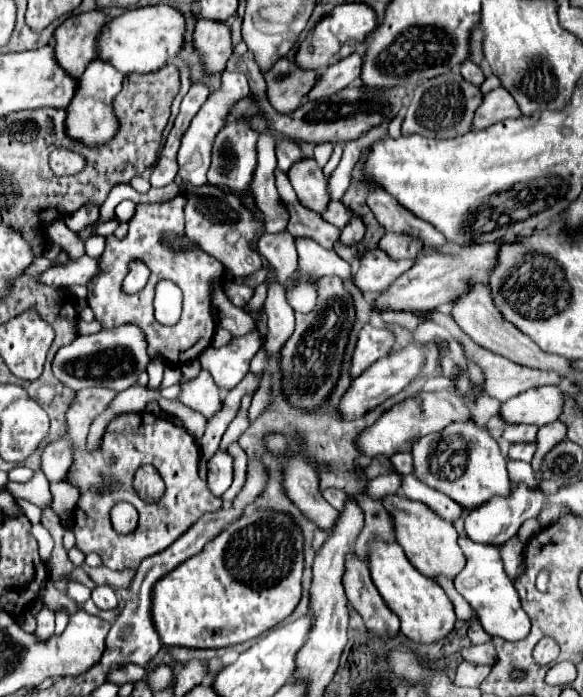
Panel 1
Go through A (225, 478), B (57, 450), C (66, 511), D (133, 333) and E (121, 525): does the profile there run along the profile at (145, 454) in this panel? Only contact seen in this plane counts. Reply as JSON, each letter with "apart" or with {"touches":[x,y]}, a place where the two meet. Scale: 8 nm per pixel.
{"A":{"touches":[211,491]},"B":{"touches":[71,450]},"C":{"touches":[78,498]},"D":{"touches":[99,385]},"E":{"touches":[113,525]}}

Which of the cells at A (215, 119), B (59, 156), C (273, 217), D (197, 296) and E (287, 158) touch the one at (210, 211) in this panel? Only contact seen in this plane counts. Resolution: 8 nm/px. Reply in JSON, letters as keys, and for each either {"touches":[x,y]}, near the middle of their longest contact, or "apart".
{"A":{"touches":[191,183]},"B":"apart","C":{"touches":[262,222]},"D":{"touches":[183,211]},"E":"apart"}

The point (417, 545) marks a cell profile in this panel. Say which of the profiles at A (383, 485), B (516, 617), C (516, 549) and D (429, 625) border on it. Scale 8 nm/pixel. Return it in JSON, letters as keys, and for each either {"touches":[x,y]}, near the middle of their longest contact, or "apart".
{"A":{"touches":[390,494]},"B":{"touches":[464,555]},"C":"apart","D":{"touches":[412,563]}}

